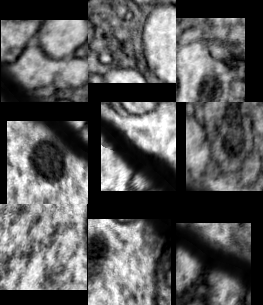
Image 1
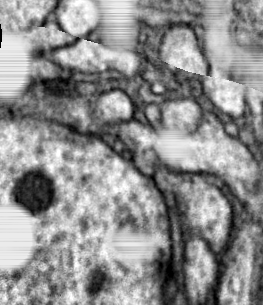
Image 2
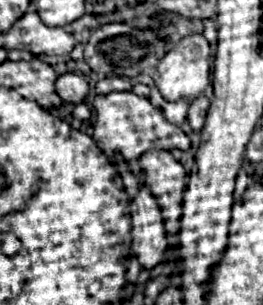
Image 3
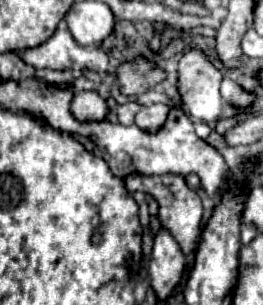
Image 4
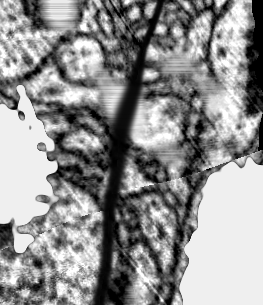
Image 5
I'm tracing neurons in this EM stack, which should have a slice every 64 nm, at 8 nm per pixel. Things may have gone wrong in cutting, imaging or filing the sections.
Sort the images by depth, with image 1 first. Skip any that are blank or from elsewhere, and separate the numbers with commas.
1, 2, 4, 5, 3

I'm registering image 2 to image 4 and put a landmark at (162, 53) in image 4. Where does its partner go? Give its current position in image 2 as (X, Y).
(150, 43)

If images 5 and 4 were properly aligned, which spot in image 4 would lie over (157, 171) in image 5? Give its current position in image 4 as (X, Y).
(206, 139)

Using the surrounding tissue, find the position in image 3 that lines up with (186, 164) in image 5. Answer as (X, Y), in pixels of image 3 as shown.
(214, 106)

